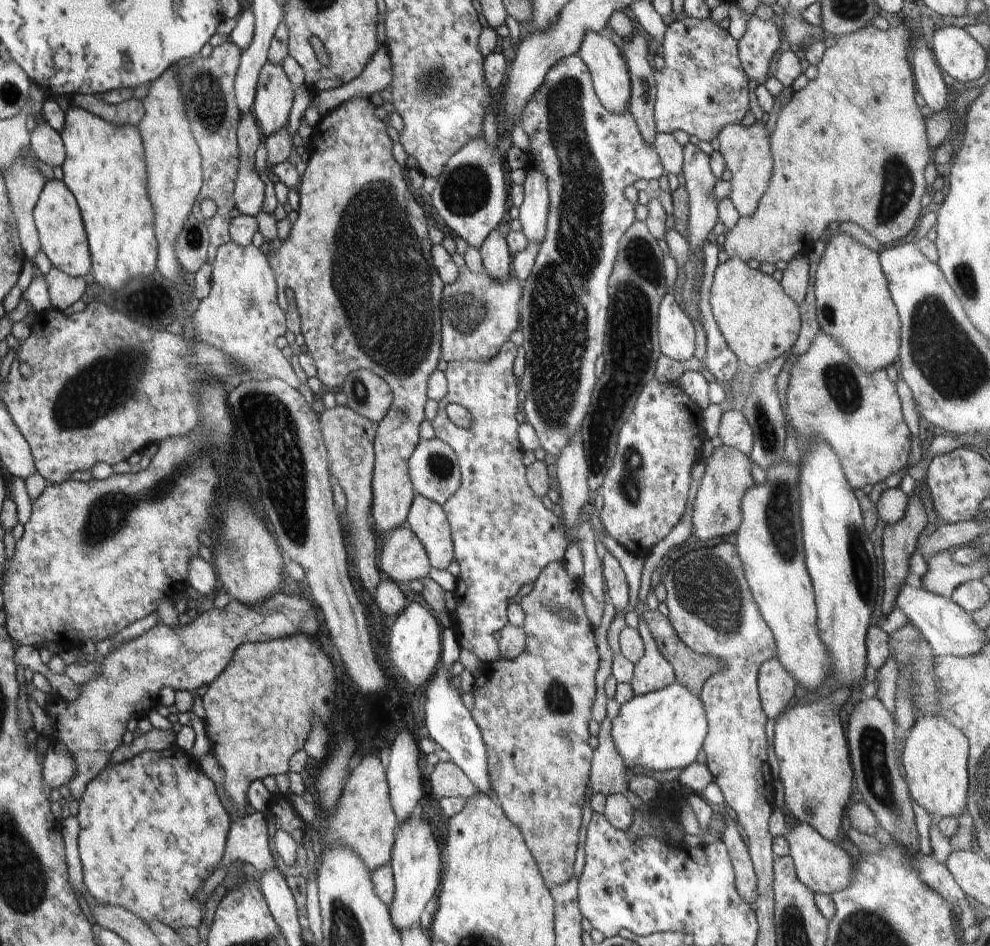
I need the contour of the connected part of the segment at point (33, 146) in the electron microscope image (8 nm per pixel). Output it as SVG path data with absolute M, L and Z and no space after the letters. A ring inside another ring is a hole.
M43 120L29 133L29 148L34 156L51 167L61 166L65 161L65 146L60 133Z

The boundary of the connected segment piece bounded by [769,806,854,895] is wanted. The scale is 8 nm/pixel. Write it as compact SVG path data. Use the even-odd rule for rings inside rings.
M778 806L774 807L769 818L769 831L772 837L783 836L788 841L789 855L793 858L797 877L813 894L831 895L848 888L853 877L854 864L851 856L840 845L826 840L812 825L792 820Z

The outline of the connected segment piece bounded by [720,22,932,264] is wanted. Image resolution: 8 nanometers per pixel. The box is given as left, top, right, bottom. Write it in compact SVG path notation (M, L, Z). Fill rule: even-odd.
M906 22L901 23L898 28L890 27L888 31L881 31L873 24L870 24L868 27L856 32L836 37L836 46L830 46L825 50L824 56L822 56L822 60L817 66L817 77L813 81L809 81L806 88L793 93L791 100L779 112L776 129L769 140L773 163L768 188L764 192L764 196L759 200L756 212L751 217L739 217L734 228L731 228L731 231L728 232L723 248L720 249L725 250L730 259L738 257L743 261L757 260L759 263L789 263L796 255L808 256L814 244L820 240L820 236L824 234L824 231L832 222L839 222L839 224L854 222L884 246L906 238L910 232L916 229L919 217L922 216L920 214L922 212L920 200L922 200L927 187L924 170L932 160L932 151L929 148L927 139L925 116L922 115L921 108L914 101L914 93L917 91L914 88L913 70L910 69L906 59L906 50L908 50L911 38L910 24L906 24Z

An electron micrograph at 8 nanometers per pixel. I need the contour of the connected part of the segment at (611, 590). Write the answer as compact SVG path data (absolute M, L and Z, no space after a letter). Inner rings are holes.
M607 552L601 560L603 579L606 581L608 596L616 611L624 610L629 604L629 586L627 576L621 564L612 553Z

